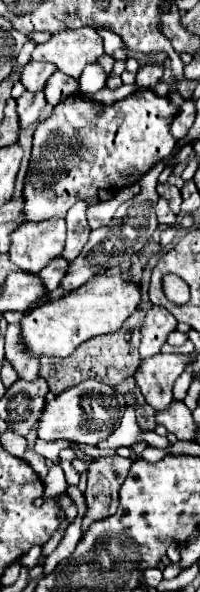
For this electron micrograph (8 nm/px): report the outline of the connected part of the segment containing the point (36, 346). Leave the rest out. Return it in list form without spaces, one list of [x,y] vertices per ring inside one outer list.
[[[92,277],[88,283],[78,287],[76,291],[40,303],[32,307],[20,321],[22,325],[22,343],[30,355],[54,355],[54,357],[68,357],[76,351],[76,347],[92,337],[114,333],[120,329],[126,317],[140,303],[140,289],[134,283],[122,281],[120,277]]]

